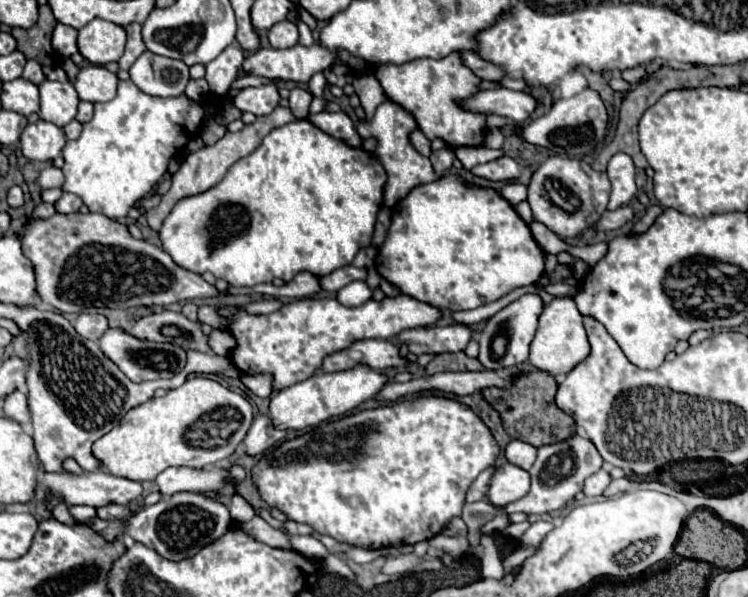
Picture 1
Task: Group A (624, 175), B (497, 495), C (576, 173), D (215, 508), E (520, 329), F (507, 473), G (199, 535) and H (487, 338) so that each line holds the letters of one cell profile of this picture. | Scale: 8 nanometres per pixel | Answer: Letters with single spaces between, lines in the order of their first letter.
A
B F
C
D G
E H

